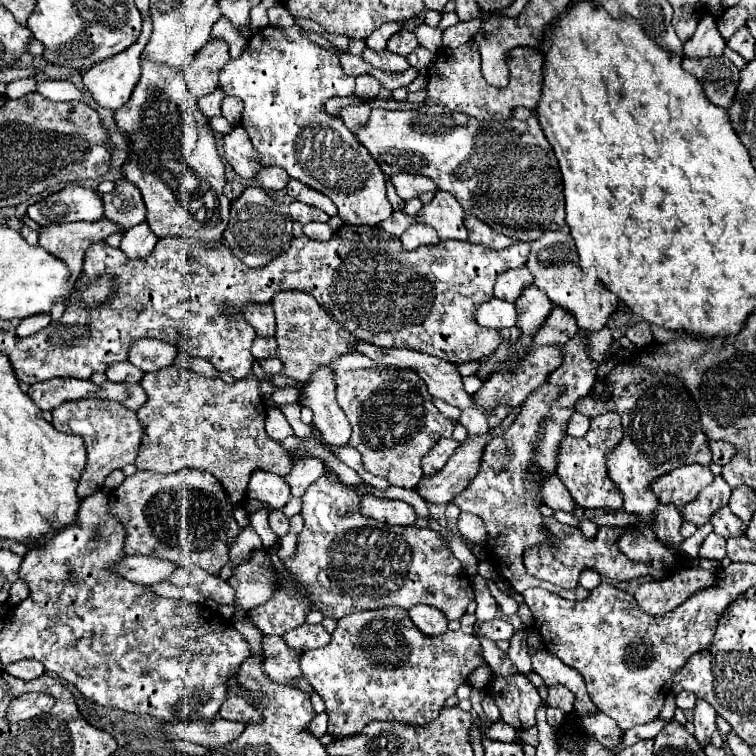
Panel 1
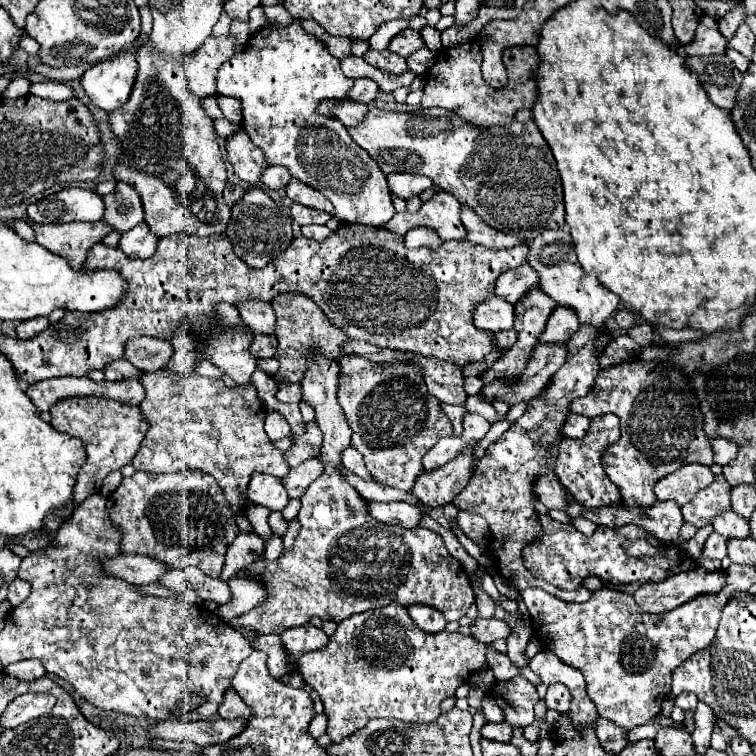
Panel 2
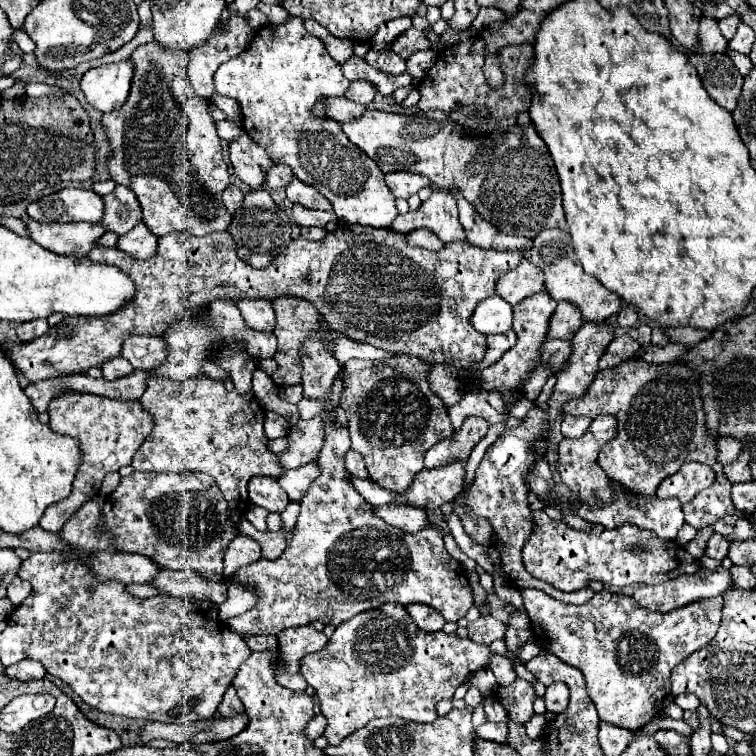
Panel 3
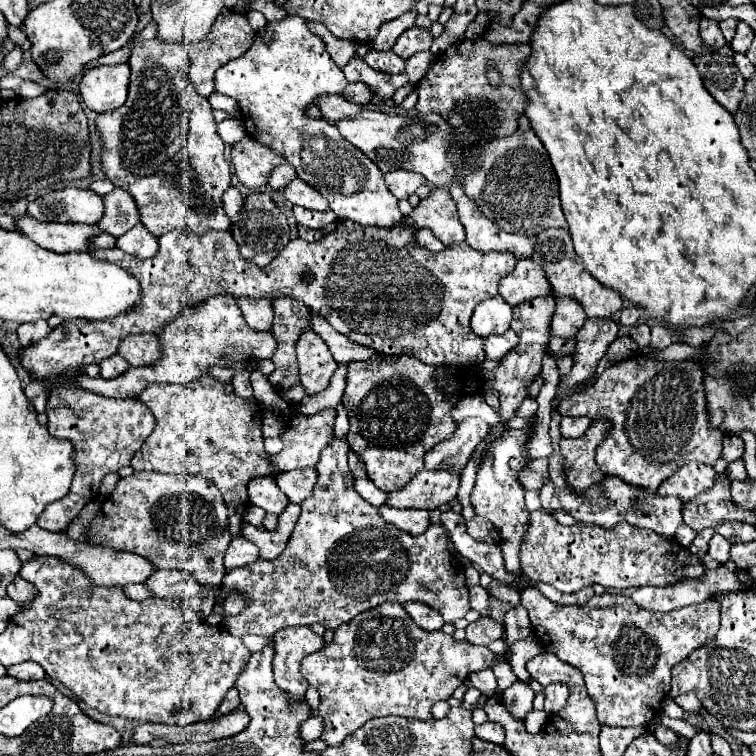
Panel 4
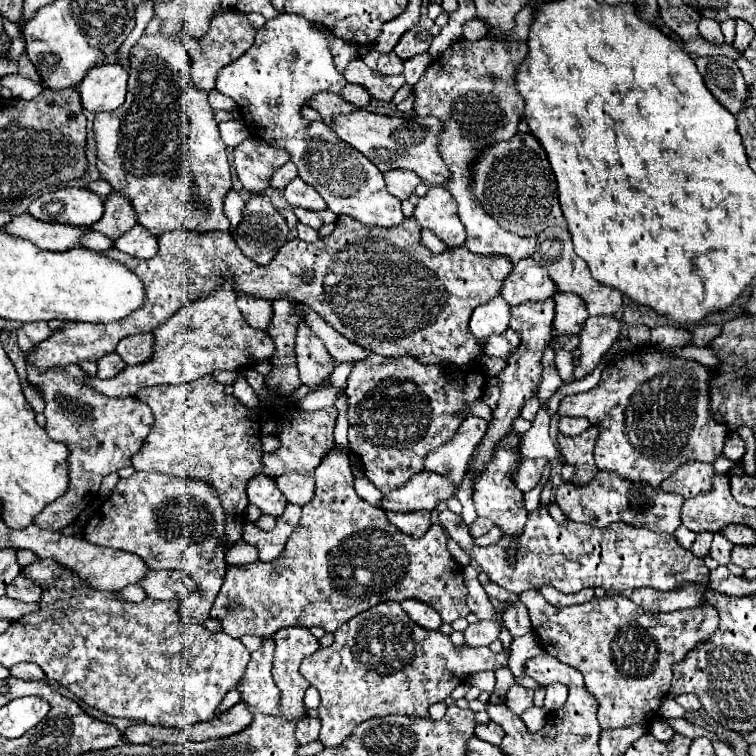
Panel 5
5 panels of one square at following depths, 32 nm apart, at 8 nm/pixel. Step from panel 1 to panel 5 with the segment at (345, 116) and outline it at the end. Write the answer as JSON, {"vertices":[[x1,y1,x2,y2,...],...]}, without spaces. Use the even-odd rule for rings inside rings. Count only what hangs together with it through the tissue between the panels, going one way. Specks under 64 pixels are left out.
{"vertices":[[320,92,320,96,314,96,310,102,308,102,312,108,316,108,322,116,322,120,330,122,338,116,346,116,346,114,352,114,356,112,358,108,350,102,346,102,340,94,332,94,332,92]]}

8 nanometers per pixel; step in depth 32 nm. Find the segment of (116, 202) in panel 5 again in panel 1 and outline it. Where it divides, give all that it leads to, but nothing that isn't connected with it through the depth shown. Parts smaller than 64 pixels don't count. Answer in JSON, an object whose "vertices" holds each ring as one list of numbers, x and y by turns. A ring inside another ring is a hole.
{"vertices":[[116,180,114,190,110,194,102,194,102,200,106,208,104,216,120,224,124,230,146,220,146,206,142,194,138,186,130,180]]}

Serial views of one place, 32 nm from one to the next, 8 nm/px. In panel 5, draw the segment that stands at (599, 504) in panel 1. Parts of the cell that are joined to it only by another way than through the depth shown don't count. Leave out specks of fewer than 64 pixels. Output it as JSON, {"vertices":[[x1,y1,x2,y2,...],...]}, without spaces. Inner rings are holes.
{"vertices":[[590,426,586,432,574,438,558,434,558,448,564,456,564,462,574,466,574,476,570,478,570,484,586,486,600,472,594,464,594,446,598,438,600,438,598,426]]}

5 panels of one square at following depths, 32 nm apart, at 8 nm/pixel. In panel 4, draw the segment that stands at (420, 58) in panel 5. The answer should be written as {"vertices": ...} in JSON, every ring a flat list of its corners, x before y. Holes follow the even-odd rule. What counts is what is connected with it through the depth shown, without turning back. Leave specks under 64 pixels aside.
{"vertices":[[430,50,410,56,406,60,406,70,404,70,408,74,408,78,410,78,410,84,416,84,428,72,428,68,434,64,434,60,436,60,436,56]]}

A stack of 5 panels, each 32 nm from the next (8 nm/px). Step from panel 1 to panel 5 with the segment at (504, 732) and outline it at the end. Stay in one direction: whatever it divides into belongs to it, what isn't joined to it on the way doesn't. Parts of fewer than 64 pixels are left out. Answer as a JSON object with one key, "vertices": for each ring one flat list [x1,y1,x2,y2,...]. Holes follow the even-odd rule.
{"vertices":[[486,722,486,724,478,724,476,726,476,736,484,742,490,742,490,744,500,744,502,738,504,738,504,730,500,724,496,722]]}

